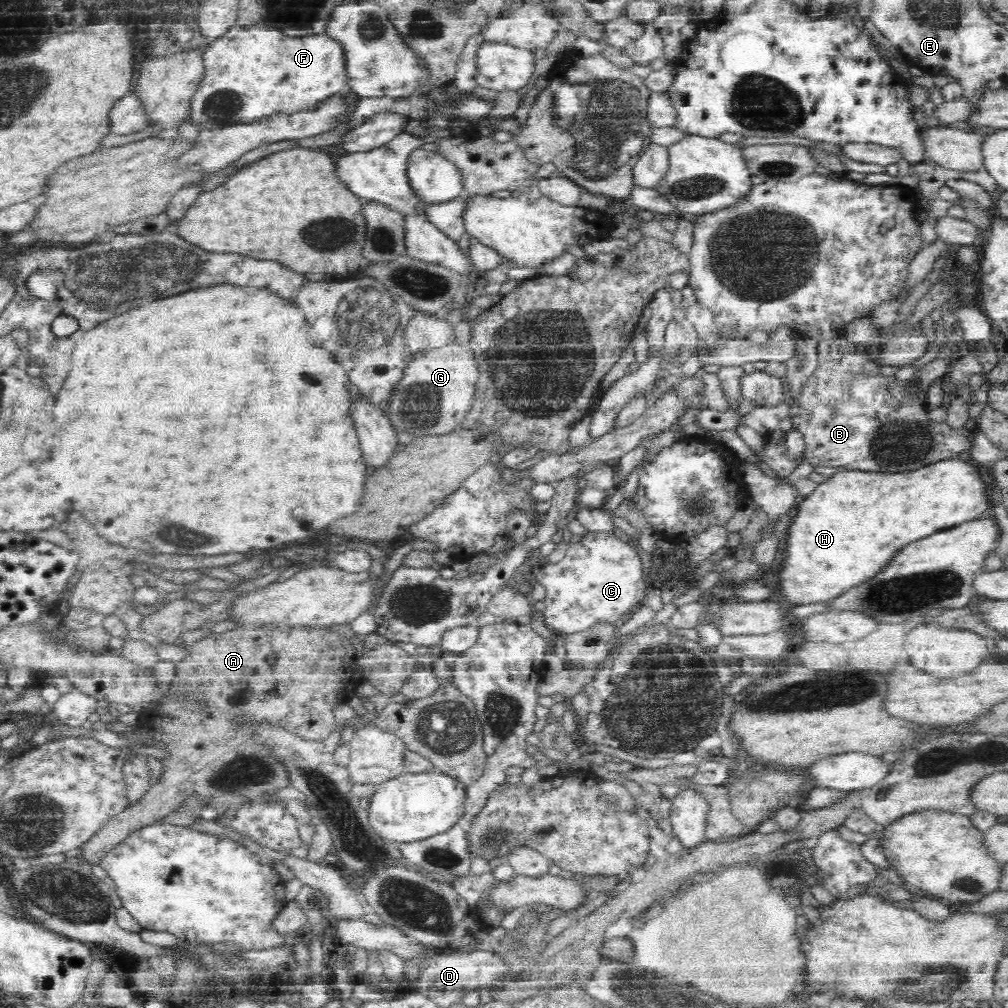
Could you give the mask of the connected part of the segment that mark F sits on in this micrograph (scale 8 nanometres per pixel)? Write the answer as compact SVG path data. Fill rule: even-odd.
M262 22L246 28L232 26L223 36L211 40L204 54L205 75L191 100L189 112L191 120L201 129L251 123L276 112L290 114L314 108L320 100L347 88L345 48L339 40L328 36L327 32L292 38L282 34L274 26L266 26Z

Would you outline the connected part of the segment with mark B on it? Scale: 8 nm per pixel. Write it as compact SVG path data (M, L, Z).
M833 338L825 341L817 341L817 362L818 369L810 376L806 388L802 390L796 406L790 409L789 418L792 421L792 429L790 431L798 432L806 443L806 448L803 451L803 460L812 465L830 466L830 468L852 469L864 472L908 472L908 470L918 470L918 468L927 467L931 464L940 462L946 459L956 459L962 457L964 452L969 452L974 448L974 440L976 440L977 429L974 423L967 424L961 428L954 428L947 421L936 422L933 419L935 413L930 412L925 406L925 398L918 399L918 391L916 389L915 380L898 380L896 376L882 376L880 369L882 362L876 362L874 354L866 354L864 349L854 350L854 345L846 338Z

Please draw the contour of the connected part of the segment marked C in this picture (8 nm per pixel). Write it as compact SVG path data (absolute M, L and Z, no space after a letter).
M584 531L580 542L570 544L558 563L540 564L534 582L542 584L547 592L544 610L538 616L558 636L586 630L598 620L620 622L634 606L646 600L649 583L634 547L612 533L588 531Z

